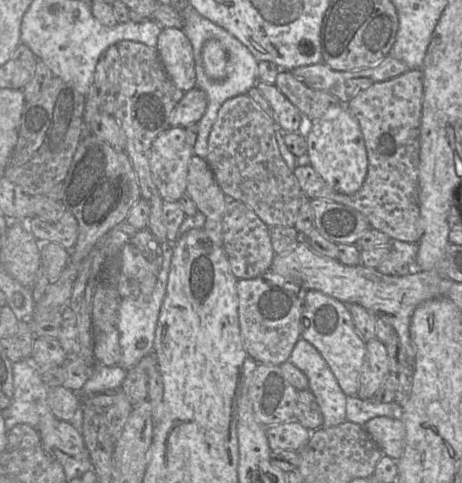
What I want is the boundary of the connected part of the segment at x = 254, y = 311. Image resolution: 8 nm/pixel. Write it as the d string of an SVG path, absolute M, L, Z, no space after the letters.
M271 271L252 279L238 279L236 289L240 334L247 354L258 363L281 365L289 361L294 346L301 338L302 308L309 289L300 280L272 273Z

